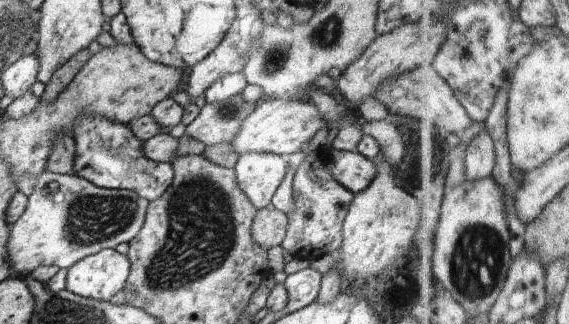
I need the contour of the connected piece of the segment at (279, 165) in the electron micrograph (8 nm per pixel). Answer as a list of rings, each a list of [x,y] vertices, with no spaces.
[[[249,152],[239,157],[236,178],[239,188],[256,209],[271,206],[271,198],[287,172],[288,163],[279,154]]]

